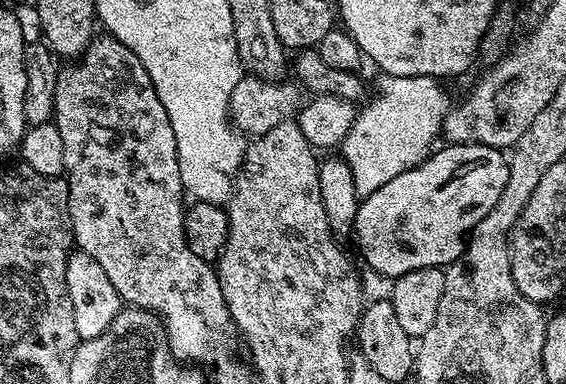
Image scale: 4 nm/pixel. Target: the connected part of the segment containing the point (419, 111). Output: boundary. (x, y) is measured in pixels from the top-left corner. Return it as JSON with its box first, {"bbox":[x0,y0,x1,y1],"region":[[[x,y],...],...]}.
{"bbox":[342,74,450,197],"region":[[[384,74],[379,78],[381,96],[359,109],[342,143],[342,158],[350,166],[350,174],[354,174],[354,186],[361,197],[428,159],[434,148],[432,143],[441,135],[450,111],[448,96],[435,76]]]}

